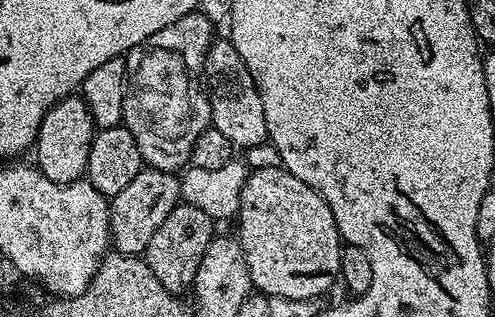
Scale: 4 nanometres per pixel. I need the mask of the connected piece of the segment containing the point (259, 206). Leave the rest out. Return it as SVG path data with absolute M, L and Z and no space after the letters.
M280 165L261 166L250 173L249 179L243 184L241 203L235 215L236 233L243 248L243 256L247 256L247 268L254 287L269 298L286 298L291 301L305 299L317 300L338 281L341 269L341 234L335 224L335 216L331 208L303 180L291 176Z

